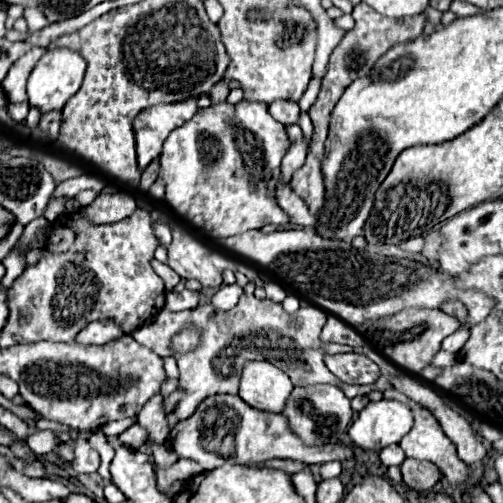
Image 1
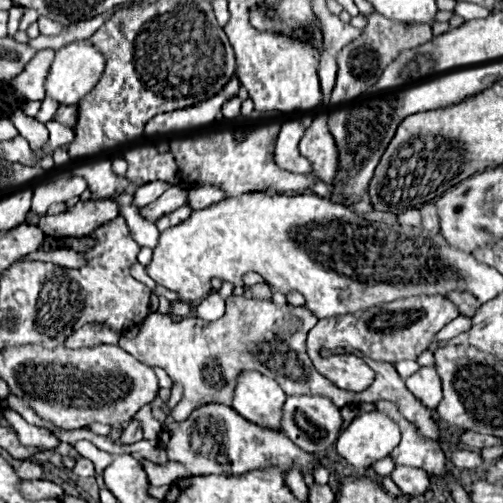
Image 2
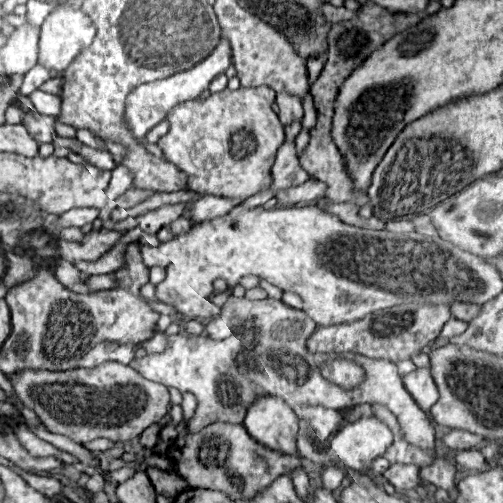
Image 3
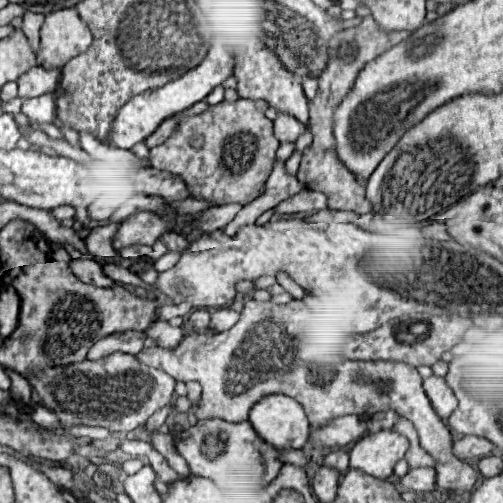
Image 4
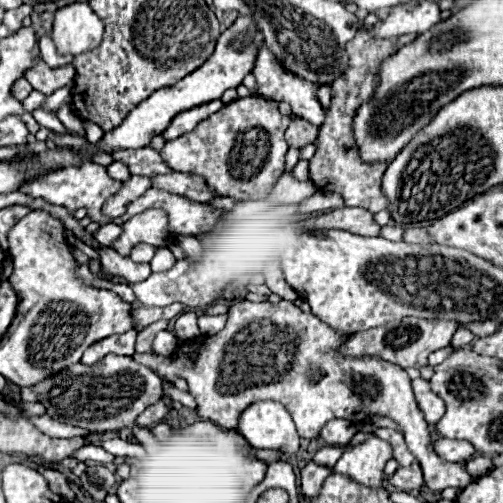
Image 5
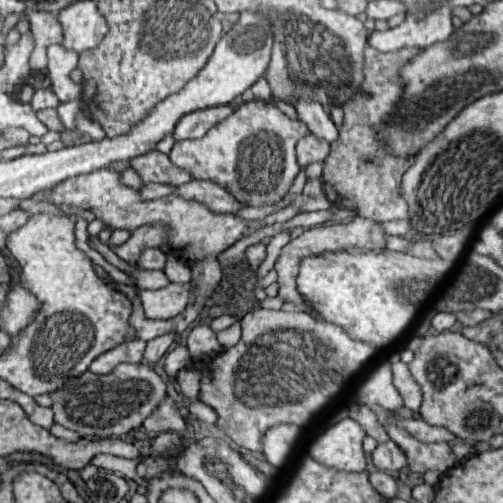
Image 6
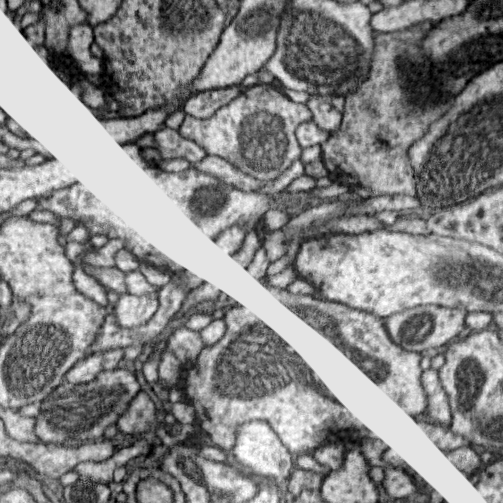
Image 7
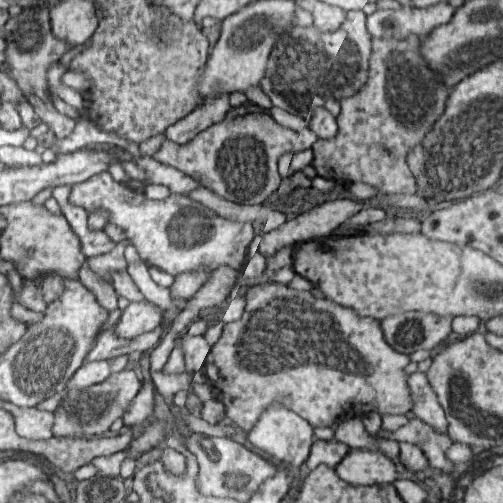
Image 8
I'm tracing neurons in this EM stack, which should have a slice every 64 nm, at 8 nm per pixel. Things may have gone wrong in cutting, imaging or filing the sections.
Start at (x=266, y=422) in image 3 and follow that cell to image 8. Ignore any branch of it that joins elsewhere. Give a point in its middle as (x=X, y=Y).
(x=280, y=432)

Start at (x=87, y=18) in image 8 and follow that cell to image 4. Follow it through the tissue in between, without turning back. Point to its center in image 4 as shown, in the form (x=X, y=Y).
(x=63, y=37)

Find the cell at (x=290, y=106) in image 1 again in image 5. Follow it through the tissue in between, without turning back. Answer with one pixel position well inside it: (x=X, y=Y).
(x=300, y=134)

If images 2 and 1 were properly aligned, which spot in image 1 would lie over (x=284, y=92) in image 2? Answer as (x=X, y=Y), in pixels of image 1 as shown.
(x=273, y=86)

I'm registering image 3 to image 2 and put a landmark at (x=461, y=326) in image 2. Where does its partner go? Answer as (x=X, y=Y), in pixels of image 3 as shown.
(x=456, y=325)

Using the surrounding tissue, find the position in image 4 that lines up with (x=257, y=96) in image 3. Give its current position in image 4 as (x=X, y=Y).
(x=252, y=106)

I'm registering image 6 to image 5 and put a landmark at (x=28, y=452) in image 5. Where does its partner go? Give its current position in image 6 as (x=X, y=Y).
(x=34, y=458)

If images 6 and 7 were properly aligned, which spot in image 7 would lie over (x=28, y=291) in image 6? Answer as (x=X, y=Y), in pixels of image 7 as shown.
(x=7, y=301)

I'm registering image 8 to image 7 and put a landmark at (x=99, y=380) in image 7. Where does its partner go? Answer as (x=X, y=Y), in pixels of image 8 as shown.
(x=107, y=380)

